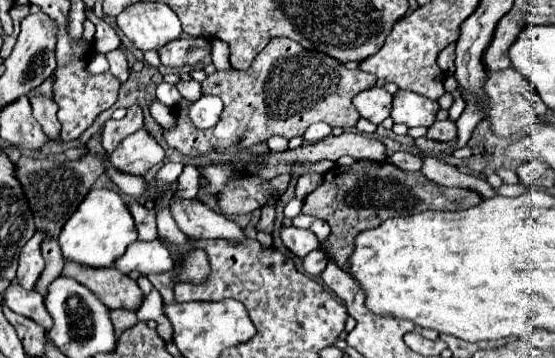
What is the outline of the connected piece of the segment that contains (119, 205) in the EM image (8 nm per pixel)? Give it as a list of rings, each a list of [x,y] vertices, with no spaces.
[[[92,189],[88,197],[78,205],[74,215],[62,227],[58,243],[66,261],[74,261],[94,269],[104,269],[112,267],[116,259],[124,255],[126,247],[136,239],[138,233],[134,219],[122,197],[112,189]]]

